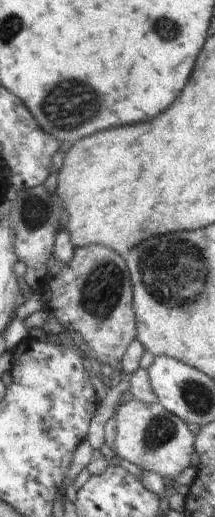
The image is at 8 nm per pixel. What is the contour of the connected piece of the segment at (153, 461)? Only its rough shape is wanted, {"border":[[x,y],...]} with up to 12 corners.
{"border":[[121,401],[121,459],[167,482],[189,467],[195,434],[157,401]]}

